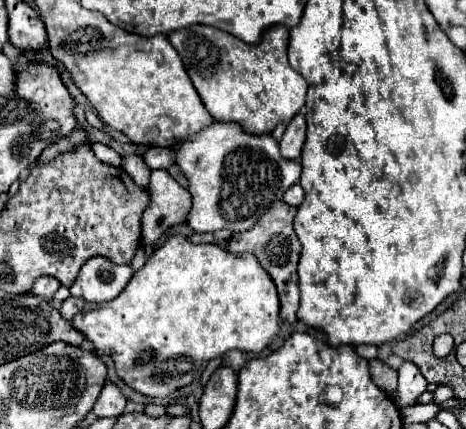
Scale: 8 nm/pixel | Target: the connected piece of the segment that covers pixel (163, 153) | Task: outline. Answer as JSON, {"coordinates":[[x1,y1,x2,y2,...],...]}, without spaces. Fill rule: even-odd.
{"coordinates":[[150,147,150,149,146,149,142,159,144,159,144,163,150,169,168,169,170,163,174,163,172,153,166,151,164,147]]}

